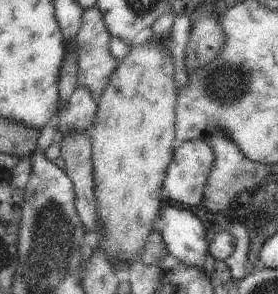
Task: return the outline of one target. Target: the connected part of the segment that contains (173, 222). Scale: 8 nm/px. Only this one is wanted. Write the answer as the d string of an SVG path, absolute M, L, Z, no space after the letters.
M176 206L166 208L164 214L166 226L162 234L170 253L187 266L204 269L211 254L211 241L202 218Z

